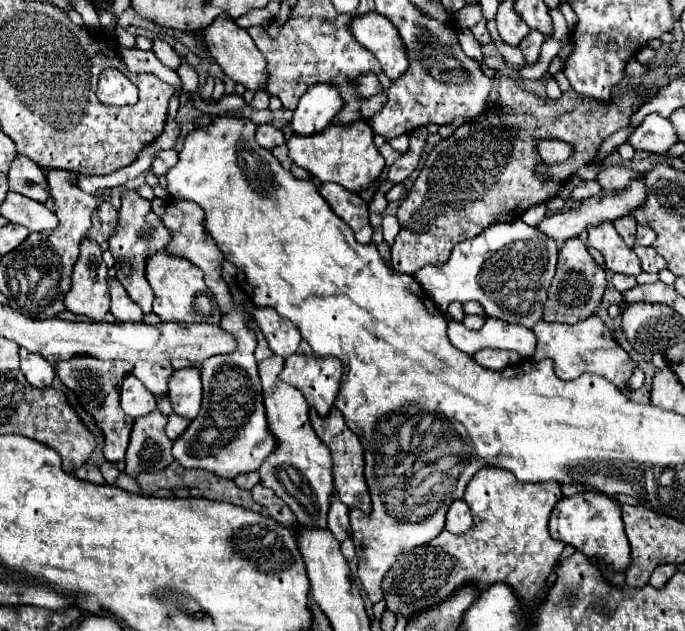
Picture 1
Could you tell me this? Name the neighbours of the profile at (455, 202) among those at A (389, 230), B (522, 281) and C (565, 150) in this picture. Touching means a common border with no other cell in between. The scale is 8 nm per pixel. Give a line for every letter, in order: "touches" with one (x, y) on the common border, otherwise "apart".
A: touches (398, 232)
B: touches (464, 240)
C: touches (556, 139)

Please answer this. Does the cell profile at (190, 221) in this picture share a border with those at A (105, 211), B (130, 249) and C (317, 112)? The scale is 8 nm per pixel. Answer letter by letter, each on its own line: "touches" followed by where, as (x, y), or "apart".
A: apart
B: touches (168, 230)
C: apart

